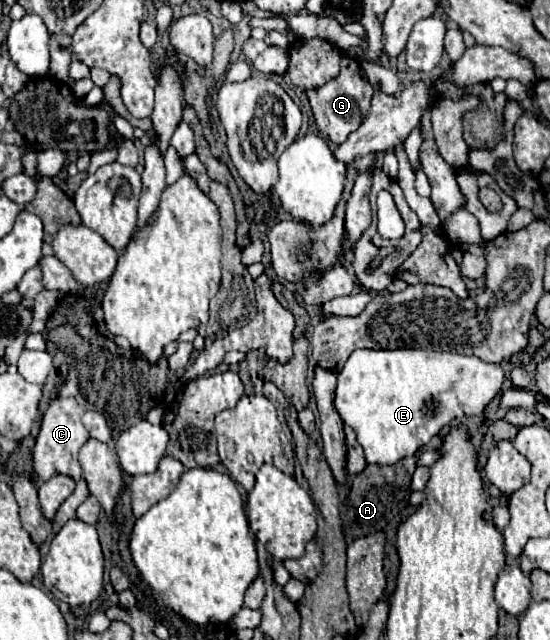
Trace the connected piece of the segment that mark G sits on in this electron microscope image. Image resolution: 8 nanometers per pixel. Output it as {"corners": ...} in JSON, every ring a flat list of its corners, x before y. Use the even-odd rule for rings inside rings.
{"corners":[[343,57,343,61,341,61,341,73,333,81,325,83,321,89,307,91,307,97,309,97,311,109,313,109,313,117,315,117,315,123,317,123,319,131,325,133,333,143,339,145,369,115,373,87,361,77,361,73,359,73,359,61,351,59,351,57]]}

